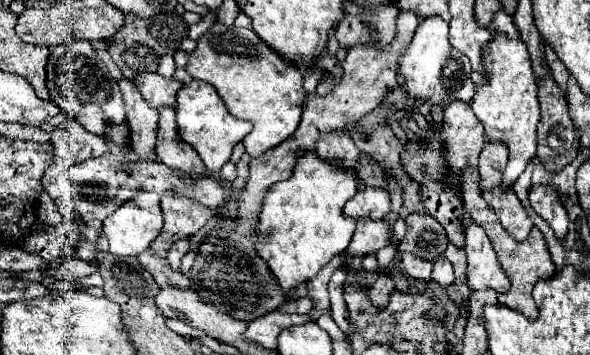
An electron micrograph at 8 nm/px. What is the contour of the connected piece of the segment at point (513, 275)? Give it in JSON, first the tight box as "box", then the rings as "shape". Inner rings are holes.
{"box":[463,169,555,319],"shape":[[[465,169],[463,173],[463,203],[465,203],[465,209],[471,217],[473,223],[481,225],[481,229],[485,231],[485,235],[491,239],[491,245],[497,253],[497,259],[499,259],[499,265],[505,269],[509,281],[511,281],[511,289],[509,293],[505,295],[499,295],[497,301],[503,305],[503,307],[509,307],[509,309],[515,309],[519,313],[523,313],[527,319],[537,319],[539,315],[539,309],[531,297],[531,291],[535,287],[535,283],[539,279],[551,279],[553,273],[555,273],[555,267],[553,267],[553,261],[549,257],[549,251],[547,251],[547,245],[545,245],[545,239],[541,235],[541,231],[537,227],[531,229],[529,237],[525,241],[515,241],[503,227],[501,223],[497,221],[497,215],[493,213],[493,209],[489,209],[489,205],[483,201],[481,197],[481,191],[479,191],[479,173],[475,169]]]}

